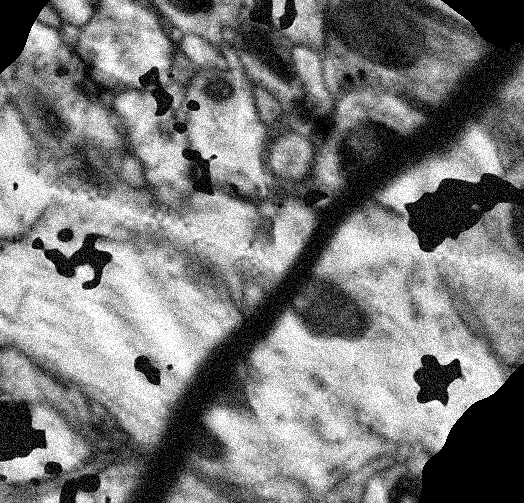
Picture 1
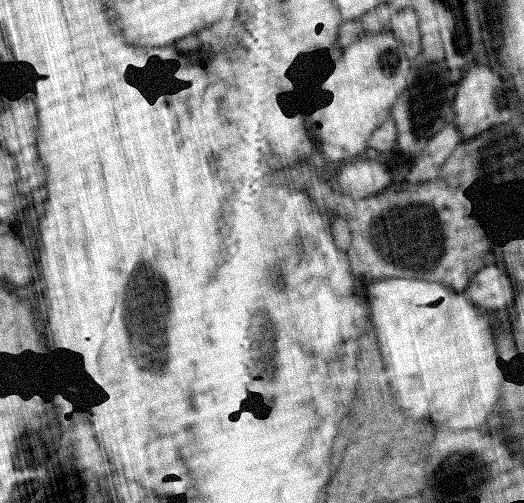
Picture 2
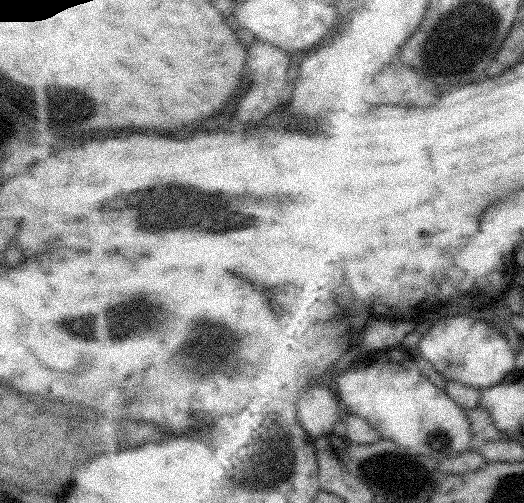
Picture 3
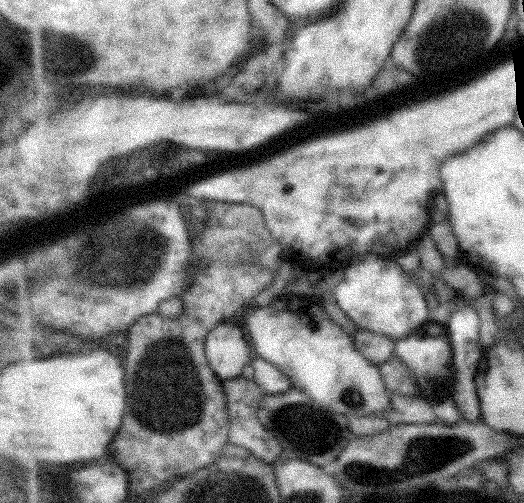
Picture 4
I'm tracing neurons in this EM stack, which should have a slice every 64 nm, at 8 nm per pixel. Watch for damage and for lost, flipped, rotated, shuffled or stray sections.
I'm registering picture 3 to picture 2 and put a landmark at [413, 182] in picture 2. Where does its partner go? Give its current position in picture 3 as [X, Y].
[313, 460]

